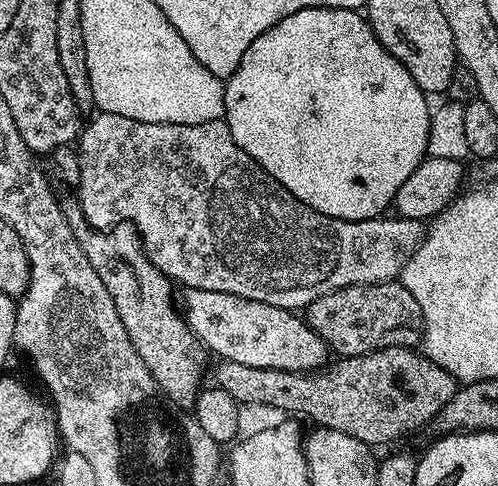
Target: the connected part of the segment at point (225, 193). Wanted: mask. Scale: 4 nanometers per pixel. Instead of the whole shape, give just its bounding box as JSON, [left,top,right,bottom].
[74,112,422,312]

